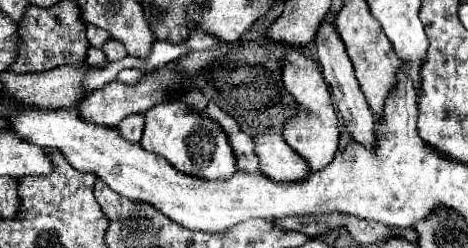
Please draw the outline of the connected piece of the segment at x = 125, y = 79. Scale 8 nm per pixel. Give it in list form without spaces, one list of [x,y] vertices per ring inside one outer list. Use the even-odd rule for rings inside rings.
[[[122,69],[120,73],[118,73],[118,81],[120,83],[126,83],[126,85],[136,85],[136,83],[140,83],[140,79],[142,79],[142,71],[140,69]]]

